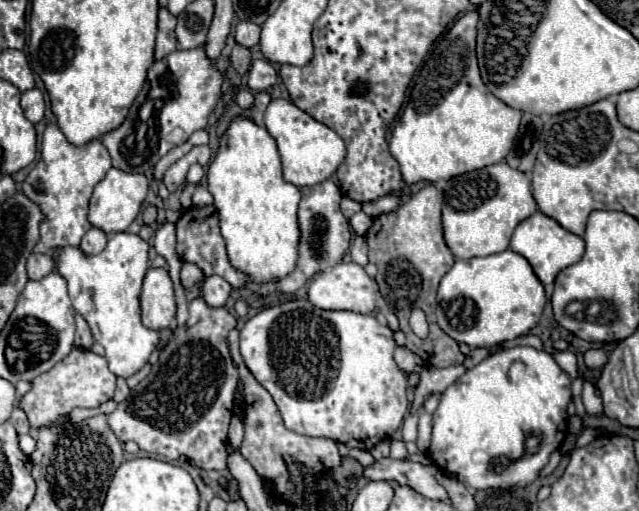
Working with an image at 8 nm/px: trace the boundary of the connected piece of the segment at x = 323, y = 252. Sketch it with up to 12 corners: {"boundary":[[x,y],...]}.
{"boundary":[[302,187],[298,267],[258,293],[294,293],[350,245],[340,187]]}

